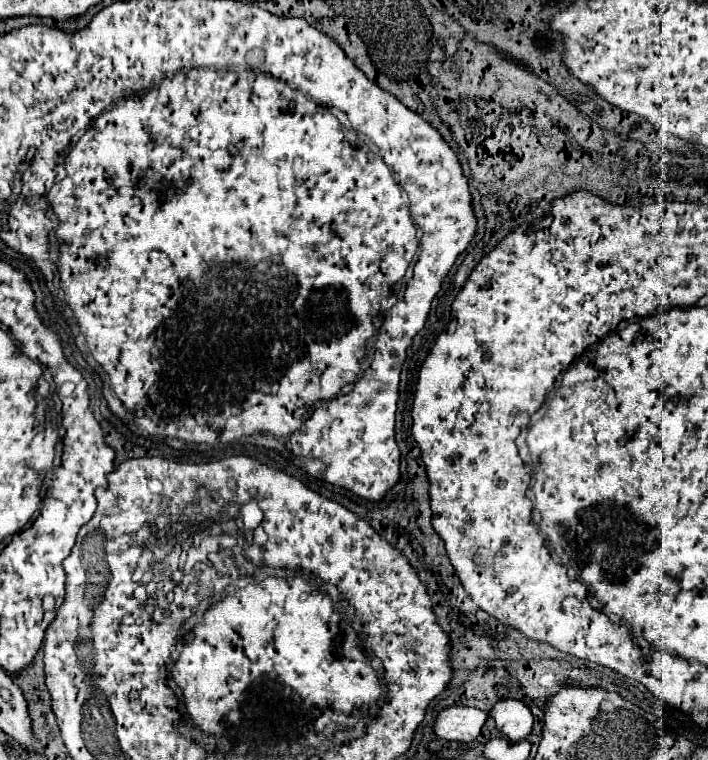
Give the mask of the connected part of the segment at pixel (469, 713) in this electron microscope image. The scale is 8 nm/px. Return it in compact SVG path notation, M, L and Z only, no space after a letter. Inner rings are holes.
M454 705L440 711L434 732L446 741L470 743L481 732L488 717L488 713L474 707Z

